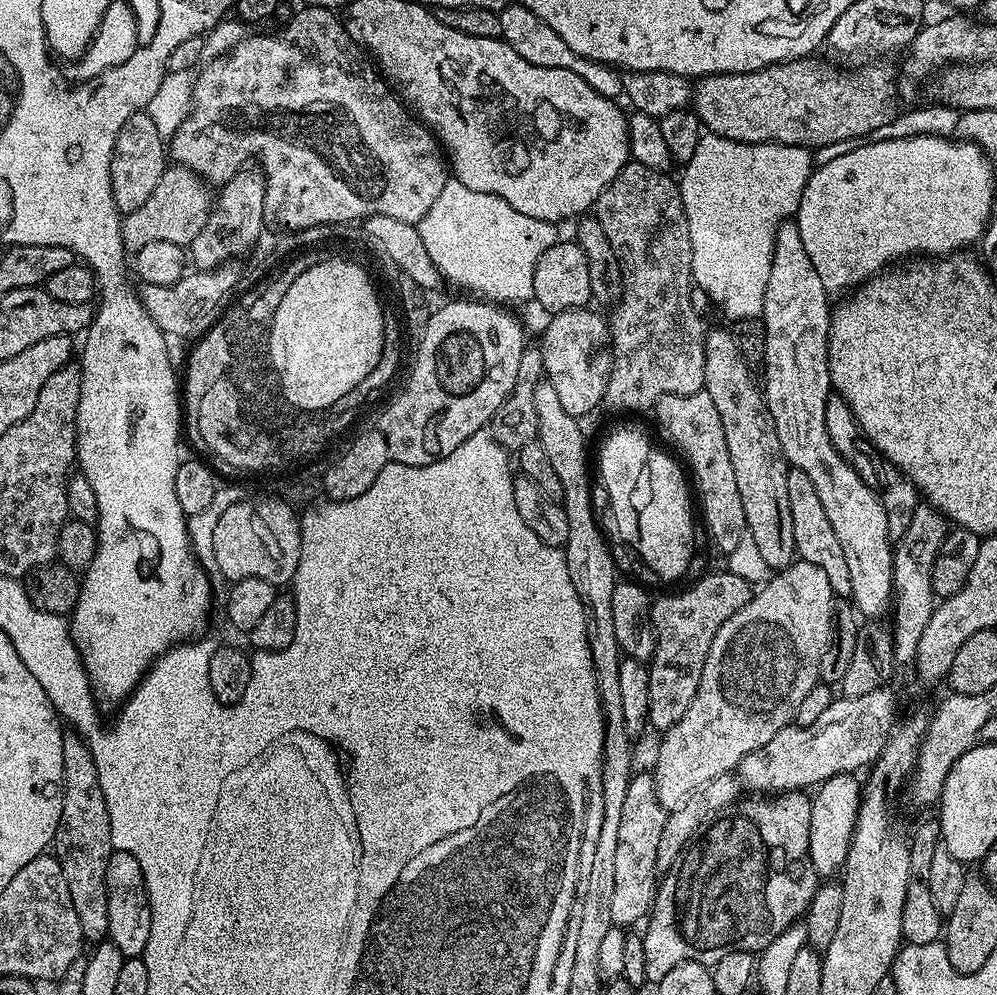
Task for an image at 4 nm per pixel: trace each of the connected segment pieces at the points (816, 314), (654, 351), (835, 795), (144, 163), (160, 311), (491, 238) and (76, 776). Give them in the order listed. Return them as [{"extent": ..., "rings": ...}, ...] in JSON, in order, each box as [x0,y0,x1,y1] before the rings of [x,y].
[{"extent":[762,222,894,617],"rings":[[[795,222],[781,224],[779,230],[776,231],[774,256],[770,262],[770,279],[766,282],[766,298],[764,299],[764,315],[762,317],[765,326],[765,336],[762,341],[762,347],[764,347],[764,384],[762,380],[764,401],[768,404],[770,418],[774,418],[774,430],[778,430],[778,442],[782,442],[785,458],[788,459],[791,467],[802,470],[802,474],[806,474],[810,478],[811,484],[816,487],[818,499],[822,501],[822,507],[826,510],[826,518],[830,518],[830,526],[834,526],[834,535],[838,537],[838,542],[842,546],[842,554],[846,554],[846,566],[850,570],[850,586],[852,587],[851,603],[861,617],[880,616],[887,608],[889,611],[890,605],[894,600],[894,593],[892,591],[892,553],[894,551],[894,540],[893,537],[888,535],[886,510],[882,506],[877,489],[875,492],[872,489],[875,487],[856,473],[851,460],[845,458],[837,450],[834,442],[830,442],[830,434],[826,434],[826,402],[832,392],[832,379],[830,378],[830,370],[828,369],[828,330],[832,321],[832,311],[828,300],[830,300],[830,294],[822,286],[822,278],[818,278],[818,270],[814,270],[814,262],[810,262],[810,254],[806,254],[806,246],[802,246],[802,238],[798,234],[798,226]]]},{"extent":[594,162,706,412],"rings":[[[629,162],[616,175],[614,182],[606,186],[594,205],[595,218],[602,222],[602,230],[606,230],[606,238],[610,238],[610,246],[614,254],[618,254],[618,262],[624,271],[624,293],[610,315],[612,369],[604,395],[604,404],[616,412],[644,412],[647,408],[649,411],[660,396],[694,394],[704,387],[706,324],[700,321],[692,305],[690,226],[686,222],[680,185],[670,177],[668,172],[650,170],[650,166]]]},{"extent":[810,773,861,878],"rings":[[[840,773],[825,780],[813,795],[810,818],[810,858],[818,876],[830,878],[841,871],[849,853],[854,826],[857,824],[861,783],[851,773]]]},{"extent":[110,111,166,214],"rings":[[[147,111],[130,114],[130,118],[122,122],[122,130],[118,130],[110,158],[110,190],[114,194],[114,206],[121,214],[138,210],[138,206],[150,198],[154,186],[158,186],[158,178],[164,173],[164,156],[166,160],[166,138],[158,134],[154,118],[150,118]]]},{"extent":[138,262,238,336],"rings":[[[229,262],[216,269],[199,269],[185,273],[178,282],[170,286],[154,286],[144,284],[138,292],[143,308],[154,324],[158,326],[166,336],[197,335],[212,327],[213,318],[217,315],[222,300],[233,290],[238,282],[238,267]]]},{"extent":[418,178,558,302],"rings":[[[455,178],[446,182],[442,194],[438,194],[438,202],[430,206],[418,227],[426,246],[426,254],[430,254],[441,277],[445,281],[453,280],[458,287],[469,288],[472,291],[469,293],[492,302],[531,301],[534,297],[534,266],[538,266],[538,258],[542,258],[547,248],[558,243],[557,225],[529,218],[527,214],[518,214],[518,210],[514,210],[514,206],[510,206],[502,198],[470,190]]]},{"extent":[54,735,114,942],"rings":[[[65,735],[62,758],[62,818],[56,831],[54,855],[64,871],[66,886],[70,886],[70,898],[74,902],[74,911],[78,914],[85,941],[99,942],[107,937],[110,922],[106,894],[106,866],[114,851],[110,838],[110,814],[106,814],[106,798],[102,794],[102,786],[98,786],[98,770],[88,743],[81,736]]]}]

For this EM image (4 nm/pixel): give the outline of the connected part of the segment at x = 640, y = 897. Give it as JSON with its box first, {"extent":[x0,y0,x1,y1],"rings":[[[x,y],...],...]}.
{"extent":[610,771,668,926],"rings":[[[637,771],[626,790],[622,818],[618,825],[618,850],[614,857],[614,895],[610,898],[610,918],[616,926],[636,926],[651,913],[658,891],[658,842],[668,813],[658,802],[656,784],[647,771]]]}

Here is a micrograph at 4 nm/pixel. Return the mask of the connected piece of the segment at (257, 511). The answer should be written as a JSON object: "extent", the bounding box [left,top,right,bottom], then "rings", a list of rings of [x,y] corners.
{"extent":[214,496,304,586],"rings":[[[252,496],[234,502],[218,518],[218,526],[214,526],[214,568],[217,568],[228,582],[245,580],[246,578],[262,578],[262,582],[270,582],[277,586],[291,585],[296,579],[298,558],[304,551],[302,520],[297,509],[287,499],[279,500],[276,496]]]}

